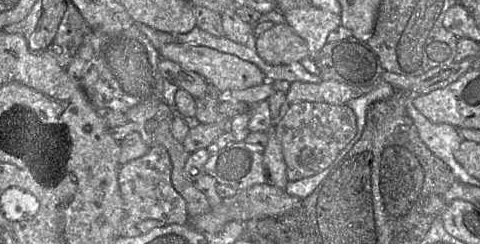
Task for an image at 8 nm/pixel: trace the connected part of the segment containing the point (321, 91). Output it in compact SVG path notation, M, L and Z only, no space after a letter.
M321 80L319 83L295 81L290 83L285 95L289 104L305 101L346 105L351 99L360 97L372 89L372 86L354 87L335 80Z

